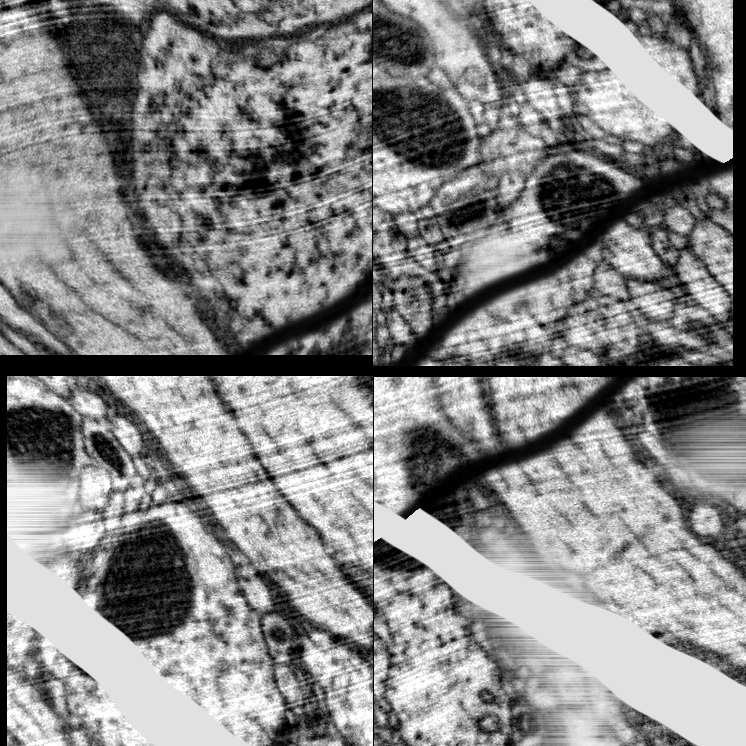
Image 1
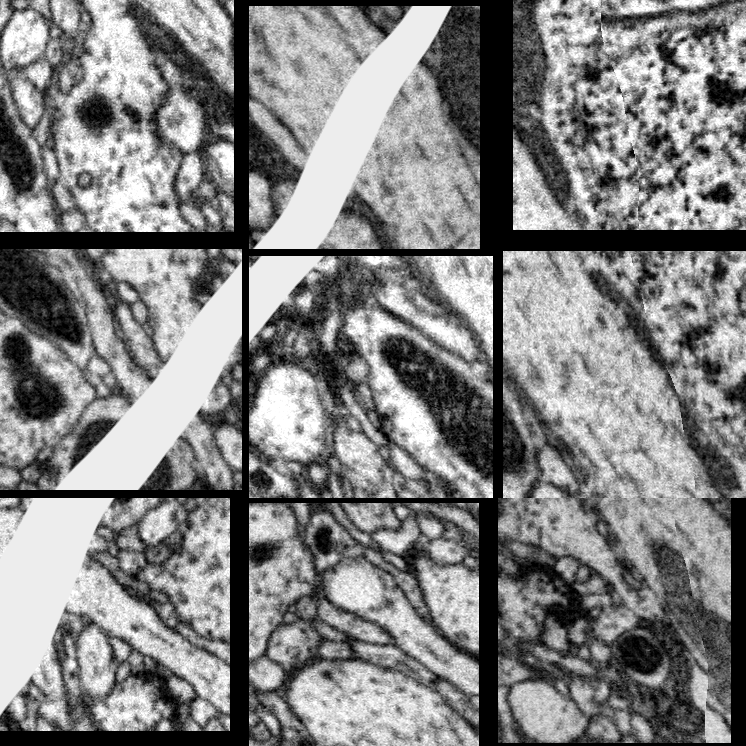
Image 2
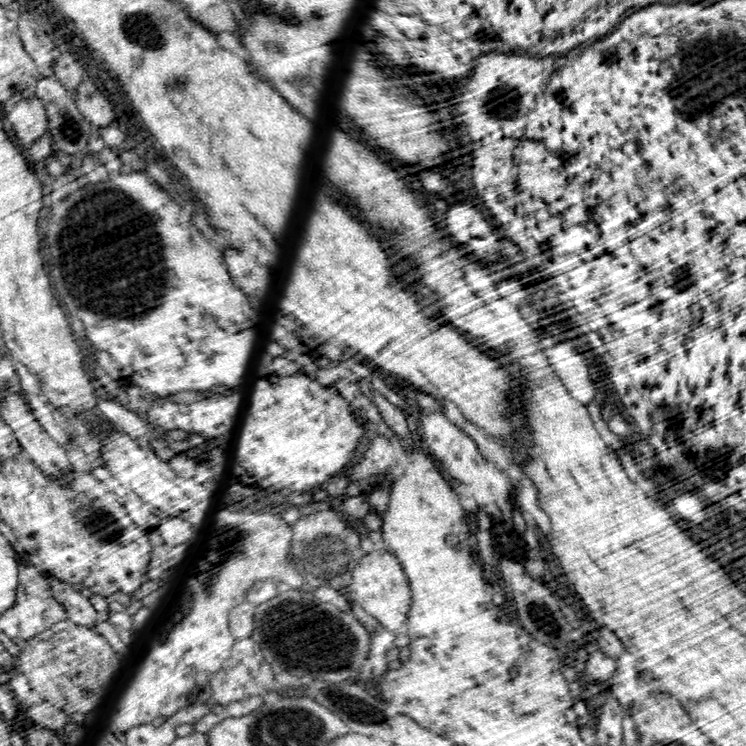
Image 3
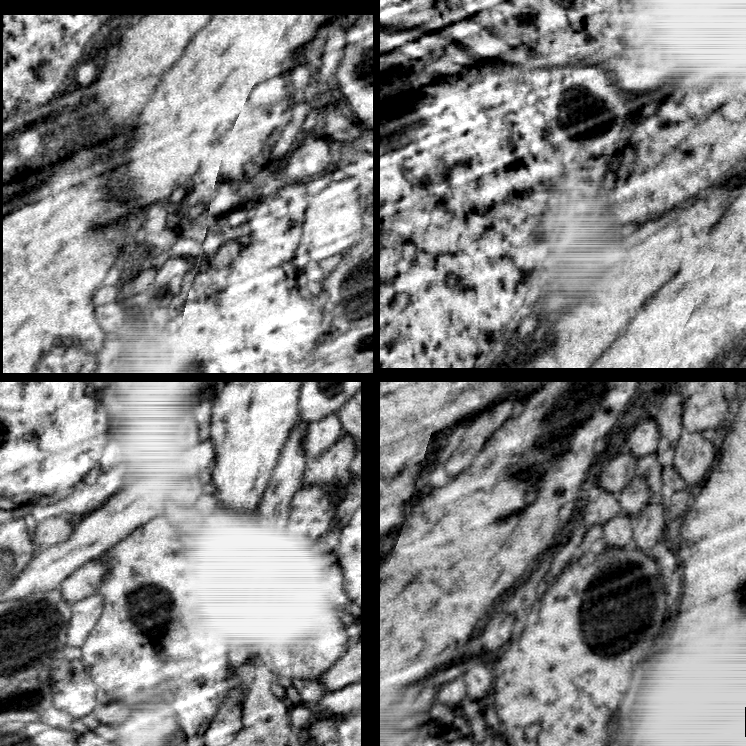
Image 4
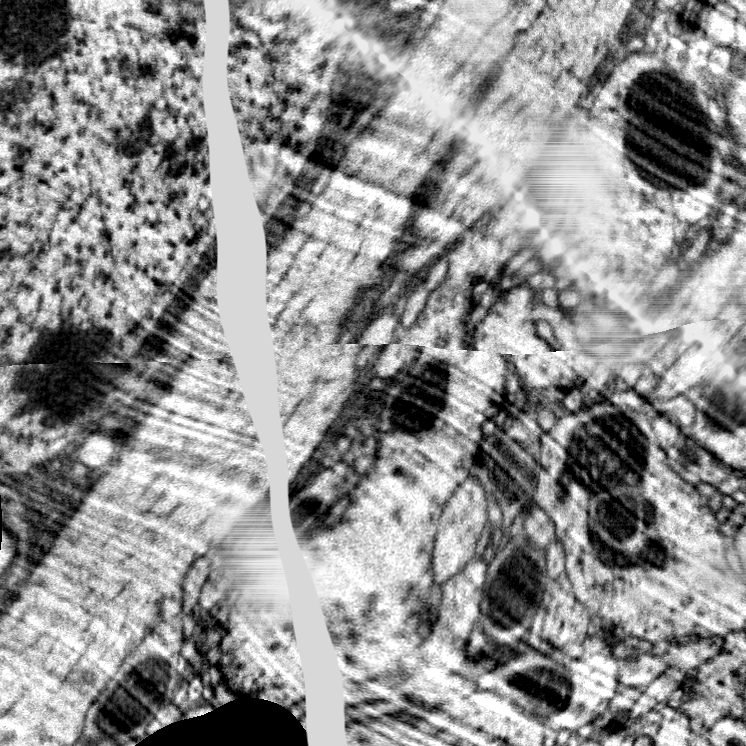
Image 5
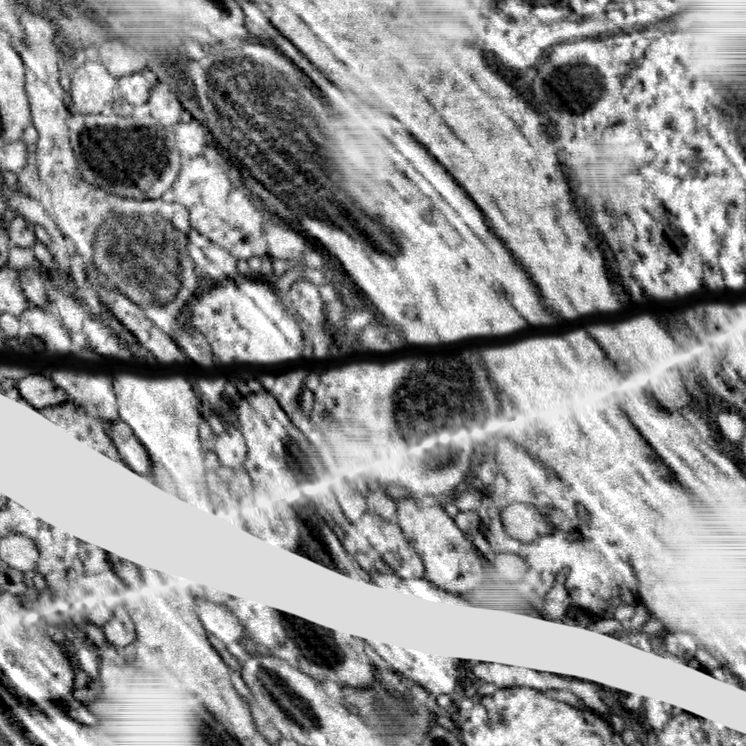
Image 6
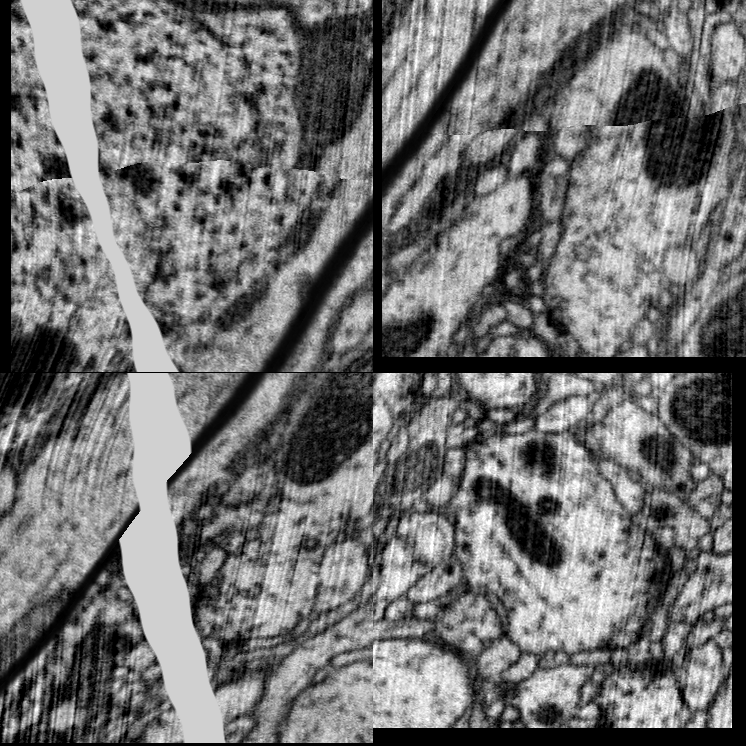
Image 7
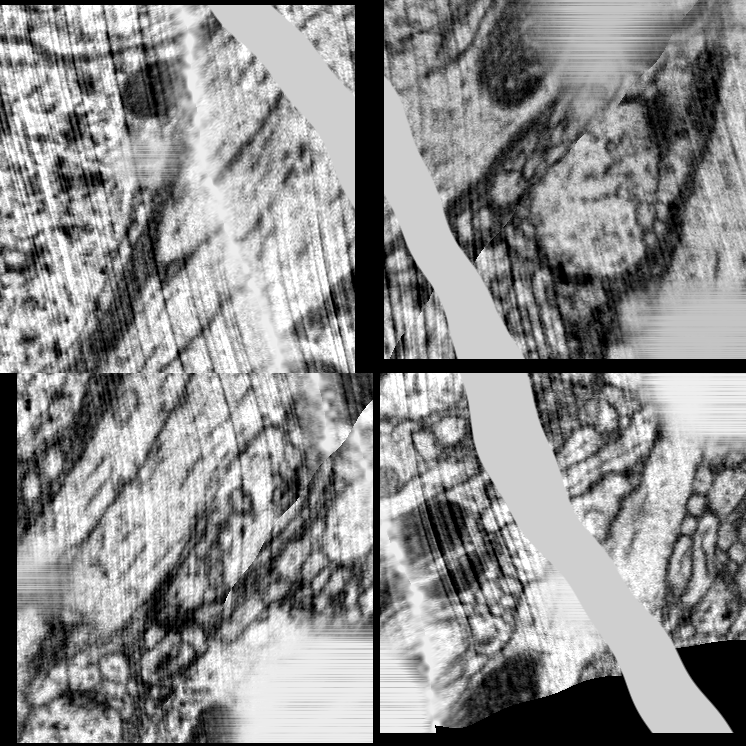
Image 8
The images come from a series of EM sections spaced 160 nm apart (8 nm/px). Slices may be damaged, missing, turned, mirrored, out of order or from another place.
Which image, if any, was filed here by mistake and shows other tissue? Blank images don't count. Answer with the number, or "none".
none

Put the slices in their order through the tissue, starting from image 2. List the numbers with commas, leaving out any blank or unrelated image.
2, 7, 1, 5, 3, 4, 8, 6

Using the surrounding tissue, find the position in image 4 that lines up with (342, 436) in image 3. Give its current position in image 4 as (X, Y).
(2, 438)

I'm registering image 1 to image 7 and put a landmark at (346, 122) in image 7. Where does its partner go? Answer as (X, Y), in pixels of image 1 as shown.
(80, 103)

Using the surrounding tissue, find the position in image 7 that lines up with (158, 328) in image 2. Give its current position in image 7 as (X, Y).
(627, 342)

